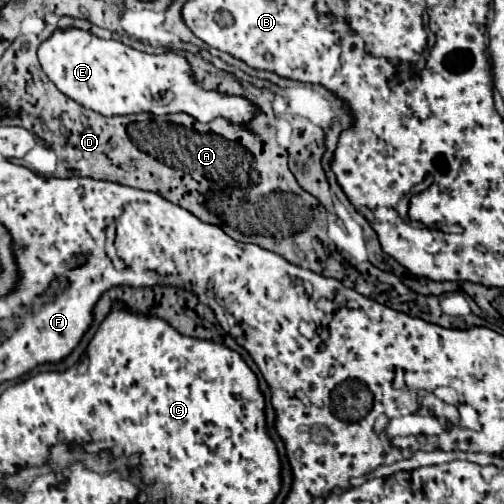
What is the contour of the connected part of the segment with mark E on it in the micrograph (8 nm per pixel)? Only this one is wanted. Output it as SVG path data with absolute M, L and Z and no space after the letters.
M80 28L54 30L54 34L40 44L38 60L44 74L62 94L102 116L184 112L204 124L220 116L230 124L248 130L250 122L260 112L260 108L244 96L200 88L198 80L192 76L192 66L176 52L165 52L160 56L146 54L124 46L118 40L102 40Z

